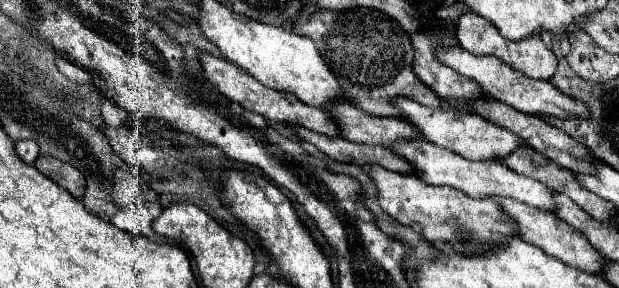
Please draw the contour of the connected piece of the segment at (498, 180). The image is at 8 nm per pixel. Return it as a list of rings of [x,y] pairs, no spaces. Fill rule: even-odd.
[[[399,141],[393,145],[393,151],[405,157],[415,169],[417,175],[423,181],[429,181],[431,185],[453,185],[455,189],[461,189],[469,193],[469,197],[509,197],[521,203],[527,203],[537,209],[545,211],[557,211],[557,201],[555,201],[555,191],[549,189],[545,183],[537,179],[529,179],[525,175],[519,175],[511,171],[509,167],[495,163],[495,161],[469,161],[445,147],[433,145],[429,141]]]

